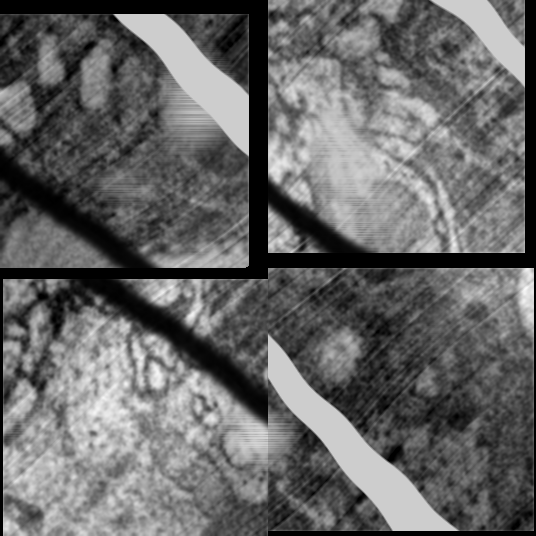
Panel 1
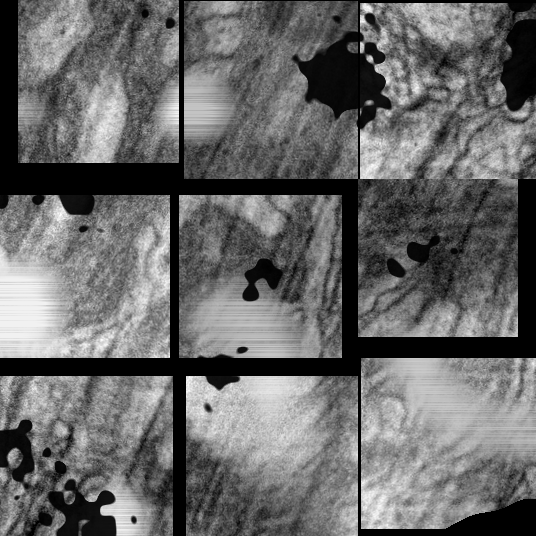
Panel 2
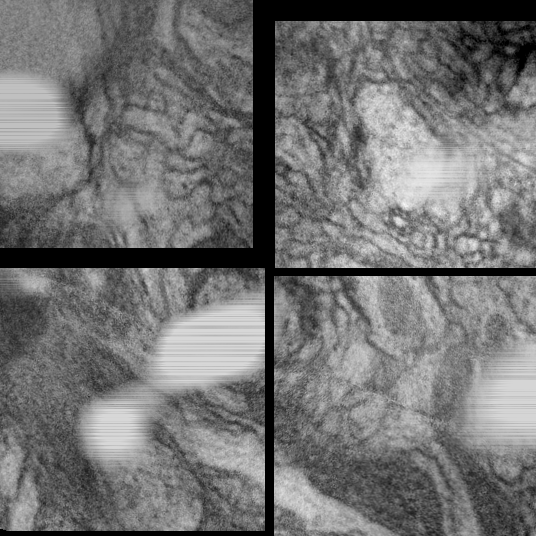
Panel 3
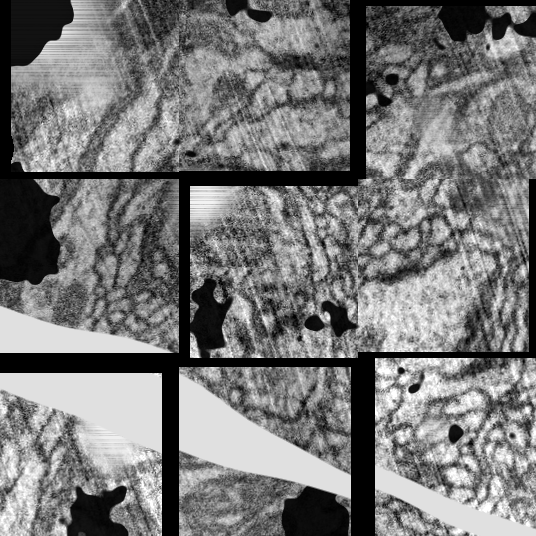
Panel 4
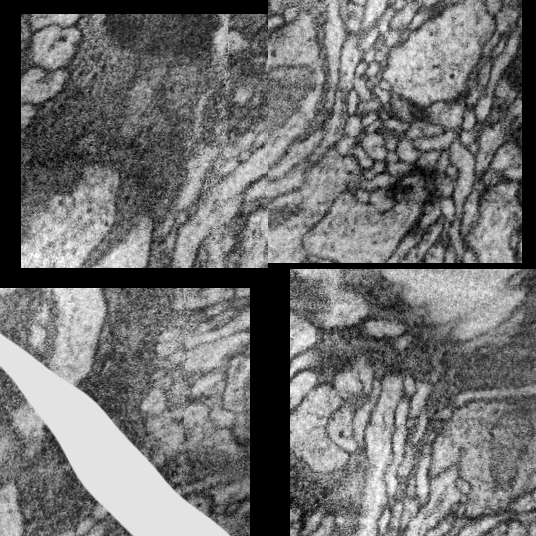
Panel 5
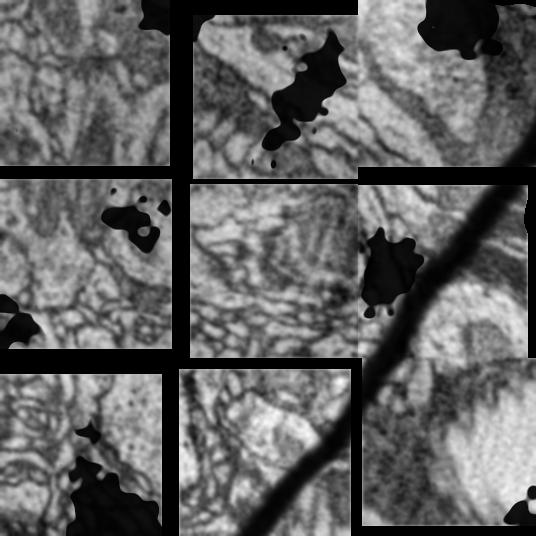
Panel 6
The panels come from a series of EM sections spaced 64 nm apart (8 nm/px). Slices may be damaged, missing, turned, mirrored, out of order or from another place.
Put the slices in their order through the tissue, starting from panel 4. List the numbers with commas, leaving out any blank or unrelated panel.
4, 6, 3, 5, 2, 1

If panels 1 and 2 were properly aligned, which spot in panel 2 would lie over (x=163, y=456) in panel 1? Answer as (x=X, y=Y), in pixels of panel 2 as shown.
(x=109, y=454)

